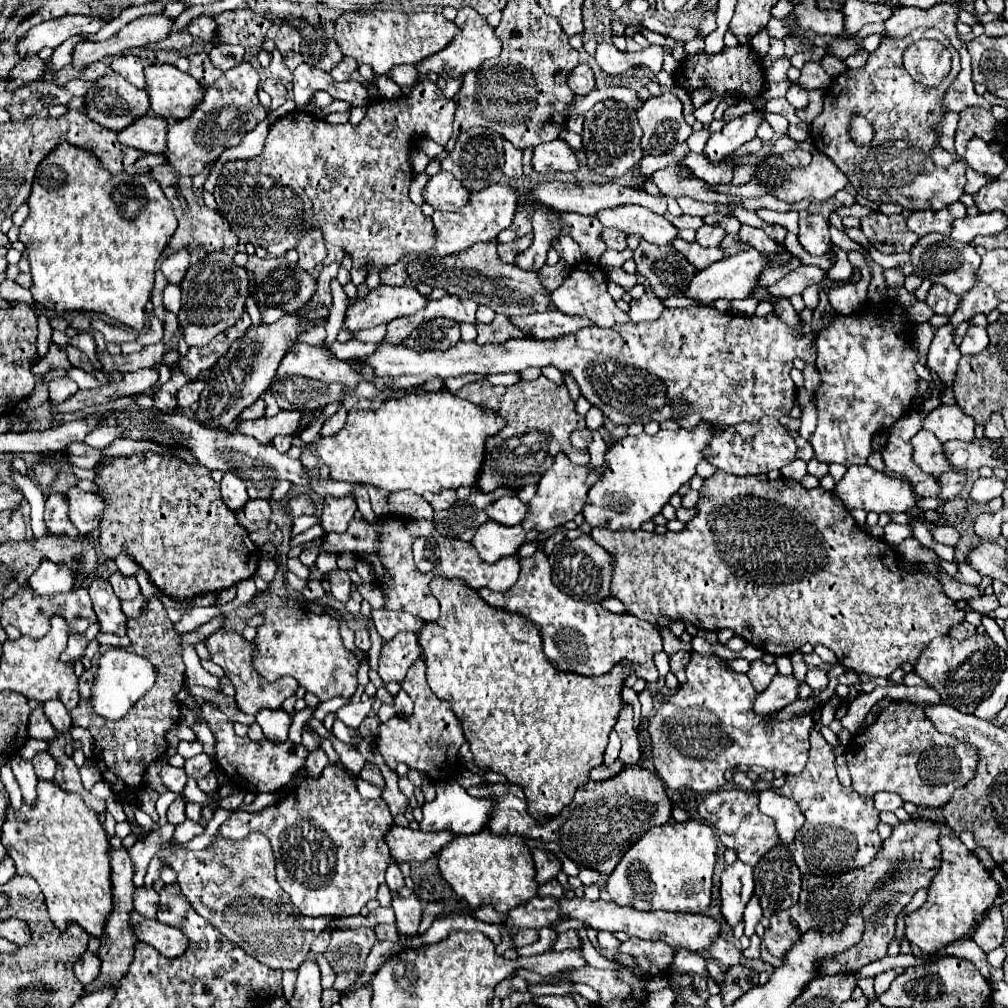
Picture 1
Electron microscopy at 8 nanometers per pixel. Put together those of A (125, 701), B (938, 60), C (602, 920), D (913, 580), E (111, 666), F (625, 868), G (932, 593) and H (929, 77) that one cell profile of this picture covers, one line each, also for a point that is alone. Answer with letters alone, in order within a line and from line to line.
A E
B H
C
D G
F

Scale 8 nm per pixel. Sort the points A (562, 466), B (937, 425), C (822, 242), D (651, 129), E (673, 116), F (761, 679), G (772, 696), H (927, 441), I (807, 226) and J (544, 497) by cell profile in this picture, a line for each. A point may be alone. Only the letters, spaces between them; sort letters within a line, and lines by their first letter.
A J
B
C I
D E
F
G
H

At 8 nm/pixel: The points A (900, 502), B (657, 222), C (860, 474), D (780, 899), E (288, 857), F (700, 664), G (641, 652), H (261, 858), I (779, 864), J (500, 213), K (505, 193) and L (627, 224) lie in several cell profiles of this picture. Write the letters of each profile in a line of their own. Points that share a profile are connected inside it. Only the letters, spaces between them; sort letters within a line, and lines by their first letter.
A C
B L
D I
E
F
G
H
J K

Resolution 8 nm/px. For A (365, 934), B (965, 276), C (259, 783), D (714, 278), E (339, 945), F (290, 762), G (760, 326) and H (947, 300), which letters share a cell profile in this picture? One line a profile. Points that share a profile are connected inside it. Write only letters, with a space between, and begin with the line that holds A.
A E
B
C F
D
G
H

